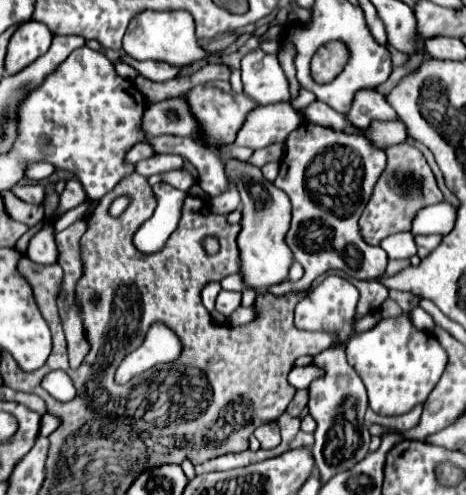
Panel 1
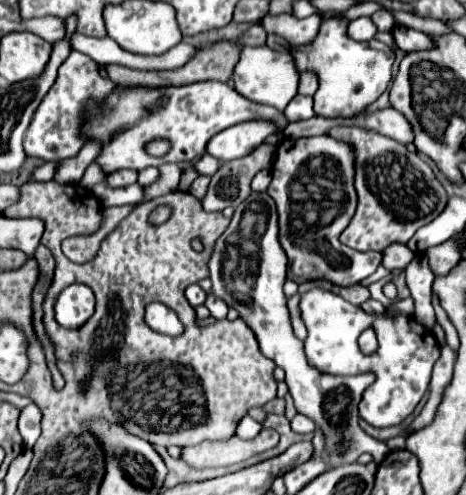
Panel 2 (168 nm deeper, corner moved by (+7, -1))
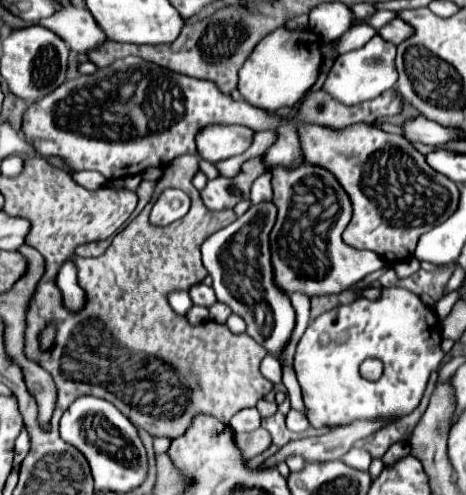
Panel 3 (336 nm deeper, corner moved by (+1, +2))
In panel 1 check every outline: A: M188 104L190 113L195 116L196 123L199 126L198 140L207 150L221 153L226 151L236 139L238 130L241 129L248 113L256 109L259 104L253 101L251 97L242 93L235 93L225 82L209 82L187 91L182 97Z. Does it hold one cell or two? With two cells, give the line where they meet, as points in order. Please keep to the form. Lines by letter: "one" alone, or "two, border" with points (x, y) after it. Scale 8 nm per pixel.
A: one

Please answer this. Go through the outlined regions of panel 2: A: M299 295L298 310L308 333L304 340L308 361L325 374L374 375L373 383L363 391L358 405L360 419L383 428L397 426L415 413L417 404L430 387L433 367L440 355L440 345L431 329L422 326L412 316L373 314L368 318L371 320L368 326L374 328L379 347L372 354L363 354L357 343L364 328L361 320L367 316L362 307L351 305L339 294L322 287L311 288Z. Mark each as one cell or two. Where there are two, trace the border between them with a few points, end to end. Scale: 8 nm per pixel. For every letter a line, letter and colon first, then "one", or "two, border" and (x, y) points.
A: one

